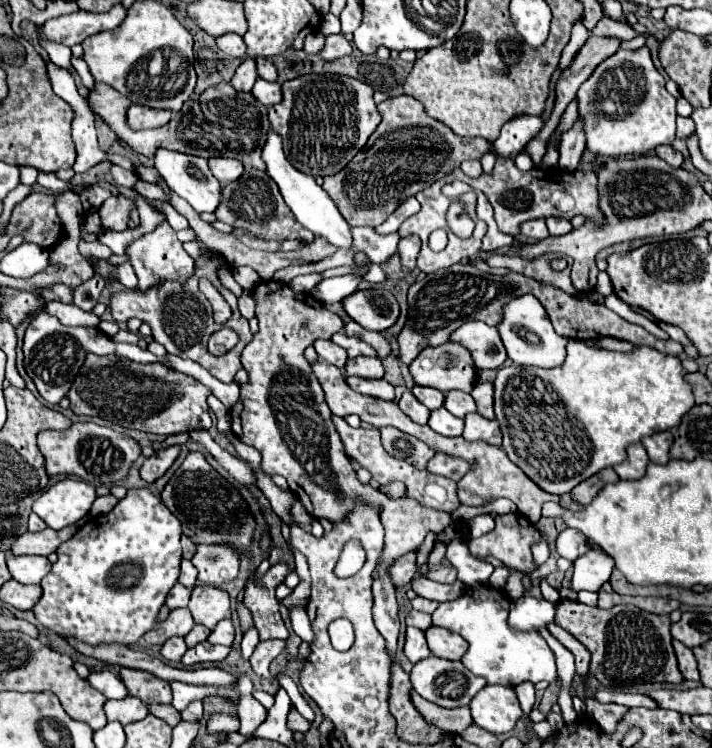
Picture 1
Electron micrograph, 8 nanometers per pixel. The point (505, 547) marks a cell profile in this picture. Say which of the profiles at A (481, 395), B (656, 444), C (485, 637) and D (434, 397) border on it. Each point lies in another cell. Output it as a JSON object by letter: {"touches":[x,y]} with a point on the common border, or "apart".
{"A":"apart","B":"apart","C":{"touches":[468,551]},"D":"apart"}

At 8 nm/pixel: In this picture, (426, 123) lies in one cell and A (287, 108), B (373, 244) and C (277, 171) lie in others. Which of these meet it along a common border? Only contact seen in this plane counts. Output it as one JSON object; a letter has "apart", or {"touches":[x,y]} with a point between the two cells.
{"A":{"touches":[361,148]},"B":{"touches":[363,225]},"C":{"touches":[334,204]}}

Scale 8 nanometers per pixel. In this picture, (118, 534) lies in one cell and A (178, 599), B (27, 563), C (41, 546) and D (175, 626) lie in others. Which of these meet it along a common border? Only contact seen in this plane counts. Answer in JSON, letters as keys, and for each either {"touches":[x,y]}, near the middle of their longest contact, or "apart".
{"A":{"touches":[169,590]},"B":{"touches":[46,574]},"C":{"touches":[68,539]},"D":{"touches":[149,630]}}

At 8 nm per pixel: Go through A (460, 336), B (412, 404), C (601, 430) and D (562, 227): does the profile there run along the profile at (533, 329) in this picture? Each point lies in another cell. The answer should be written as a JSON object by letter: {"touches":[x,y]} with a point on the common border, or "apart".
{"A":{"touches":[502,342]},"B":"apart","C":{"touches":[541,366]},"D":"apart"}

